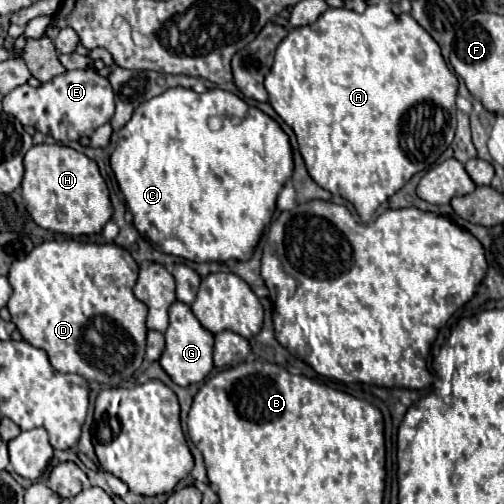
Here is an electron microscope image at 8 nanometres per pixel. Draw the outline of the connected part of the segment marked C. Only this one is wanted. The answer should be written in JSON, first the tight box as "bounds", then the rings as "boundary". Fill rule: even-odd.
{"bounds":[110,87,294,263],"boundary":[[[176,87],[176,89],[166,89],[162,95],[152,97],[144,103],[140,103],[134,113],[132,119],[122,127],[120,131],[120,139],[118,145],[114,149],[114,153],[110,155],[110,165],[112,171],[116,175],[118,187],[126,199],[126,207],[132,213],[132,221],[134,227],[138,229],[138,233],[142,237],[146,237],[152,245],[156,245],[160,251],[176,255],[176,257],[184,257],[188,261],[196,261],[196,263],[204,263],[204,261],[218,261],[224,263],[228,259],[238,259],[238,261],[248,261],[254,253],[254,247],[258,245],[262,234],[271,223],[274,211],[276,211],[276,197],[280,193],[280,189],[284,187],[284,183],[292,177],[292,169],[294,169],[294,155],[292,155],[292,145],[288,135],[282,131],[282,127],[268,117],[266,113],[262,113],[258,107],[248,105],[244,99],[240,99],[238,95],[230,93],[222,89],[210,89],[202,95],[198,95],[194,89],[186,89],[186,87]],[[218,115],[222,119],[222,127],[220,129],[212,129],[208,125],[210,117]]]}

